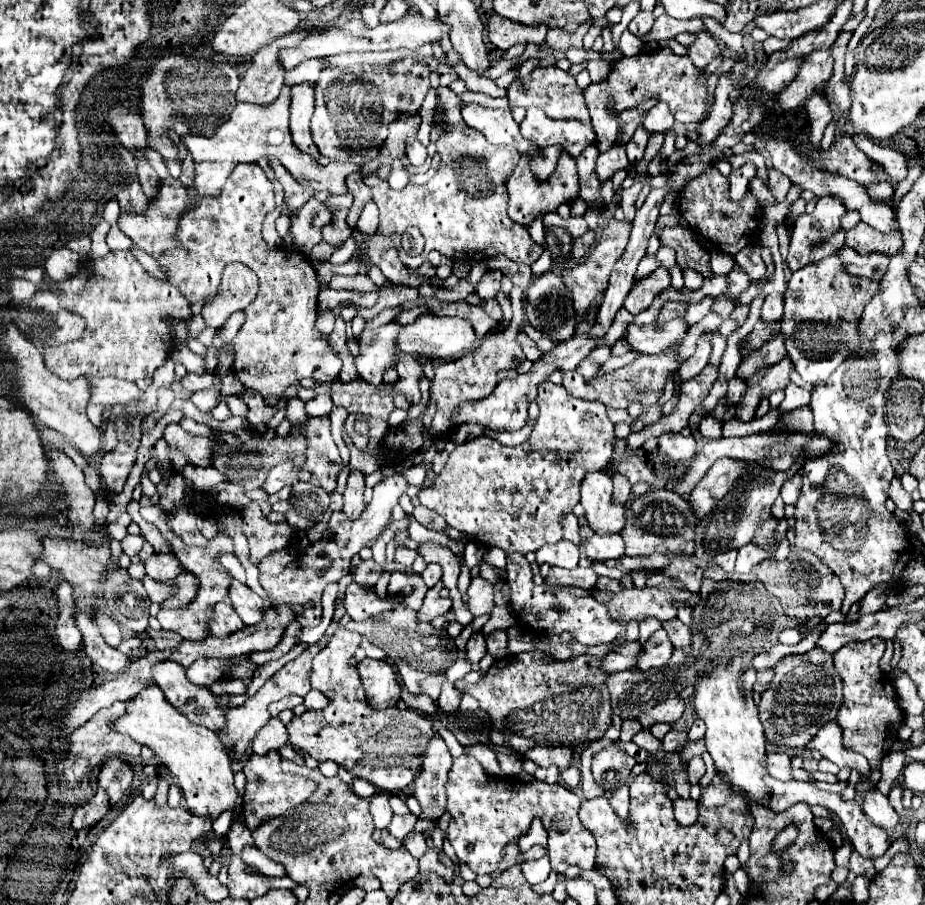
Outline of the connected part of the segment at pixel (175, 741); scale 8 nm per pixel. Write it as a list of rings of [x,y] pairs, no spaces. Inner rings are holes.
[[[151,685],[135,695],[127,705],[127,713],[113,723],[113,729],[117,733],[129,735],[137,743],[147,745],[157,753],[169,773],[179,779],[177,783],[183,791],[185,805],[193,815],[209,817],[211,821],[215,821],[223,811],[235,809],[239,793],[233,785],[231,759],[227,757],[225,745],[221,743],[219,735],[211,729],[189,723],[165,701],[165,695],[161,693],[161,689],[157,689],[157,685]]]

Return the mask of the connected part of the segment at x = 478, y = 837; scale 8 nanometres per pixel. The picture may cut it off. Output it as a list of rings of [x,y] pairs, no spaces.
[[[465,753],[461,757],[453,759],[453,767],[449,769],[449,779],[445,785],[445,793],[447,793],[447,811],[451,813],[451,821],[449,821],[449,843],[453,845],[457,857],[461,863],[465,863],[471,871],[475,871],[477,875],[491,875],[497,865],[501,863],[503,855],[505,855],[505,845],[513,843],[515,839],[527,835],[531,823],[535,817],[541,819],[545,831],[547,831],[547,857],[551,861],[551,869],[555,873],[563,873],[569,865],[575,865],[579,869],[593,869],[595,867],[595,841],[593,835],[583,827],[583,823],[579,821],[579,805],[581,801],[577,799],[575,793],[571,793],[569,789],[561,787],[561,785],[547,785],[543,781],[521,781],[517,777],[501,777],[501,779],[491,779],[483,767],[479,765],[479,761]]]

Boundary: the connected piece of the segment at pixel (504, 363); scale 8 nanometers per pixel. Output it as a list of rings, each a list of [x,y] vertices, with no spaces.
[[[511,329],[487,335],[479,347],[479,351],[467,353],[465,357],[449,363],[441,363],[435,371],[435,381],[431,383],[431,399],[437,403],[437,413],[433,417],[433,423],[429,427],[433,433],[449,433],[451,431],[451,413],[461,401],[471,399],[483,399],[489,393],[493,393],[497,385],[497,373],[503,369],[513,369],[525,361],[525,353],[515,341],[515,333]]]

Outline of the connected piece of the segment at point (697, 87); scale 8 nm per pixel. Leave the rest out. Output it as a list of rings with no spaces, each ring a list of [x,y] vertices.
[[[659,49],[659,51],[641,51],[633,57],[623,57],[619,59],[617,63],[611,65],[611,73],[605,81],[601,83],[591,83],[587,89],[585,89],[585,101],[587,101],[587,109],[591,113],[591,123],[593,123],[593,129],[597,133],[597,147],[599,151],[607,151],[613,147],[613,141],[617,137],[617,129],[615,129],[615,119],[609,117],[609,111],[607,111],[607,101],[611,99],[615,103],[615,109],[617,111],[623,111],[627,107],[633,107],[633,105],[641,105],[643,101],[651,99],[651,97],[657,97],[659,101],[665,101],[675,117],[675,121],[679,123],[699,123],[703,121],[709,113],[707,113],[707,87],[705,83],[699,83],[697,77],[699,77],[701,71],[697,71],[697,67],[691,63],[689,57],[679,57],[679,55],[673,55],[671,49]]]

